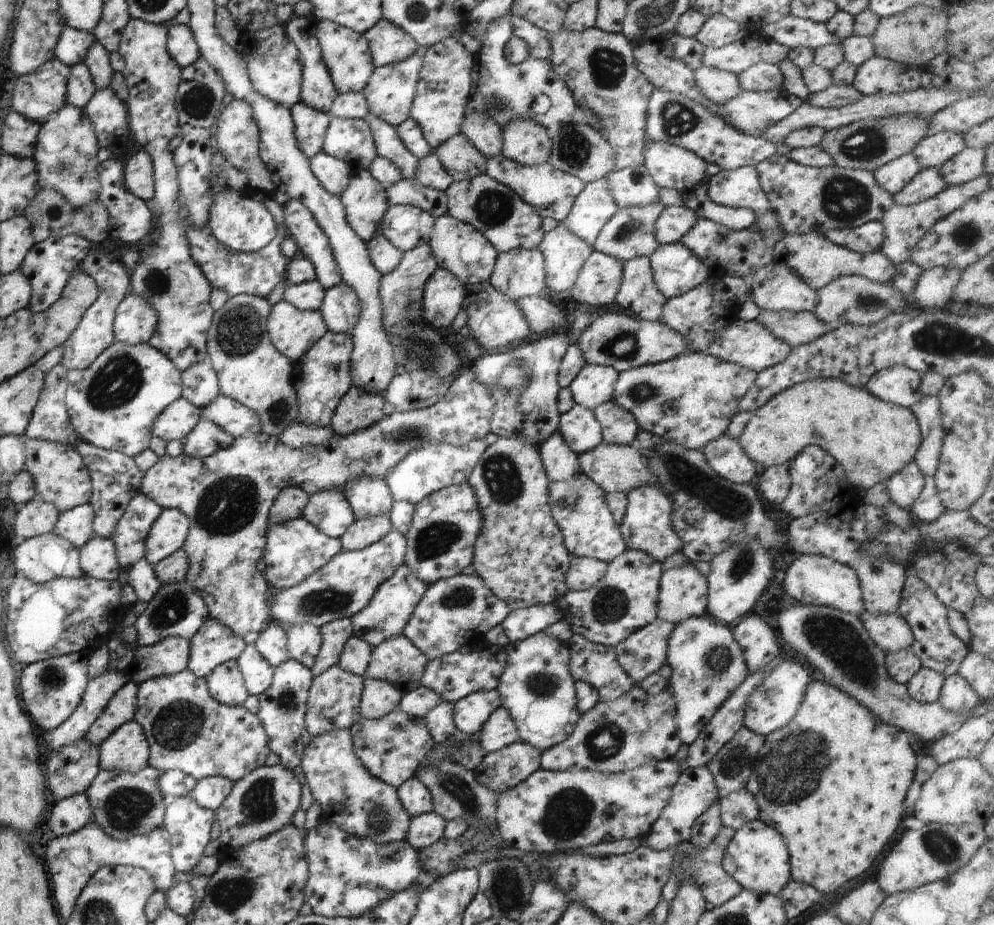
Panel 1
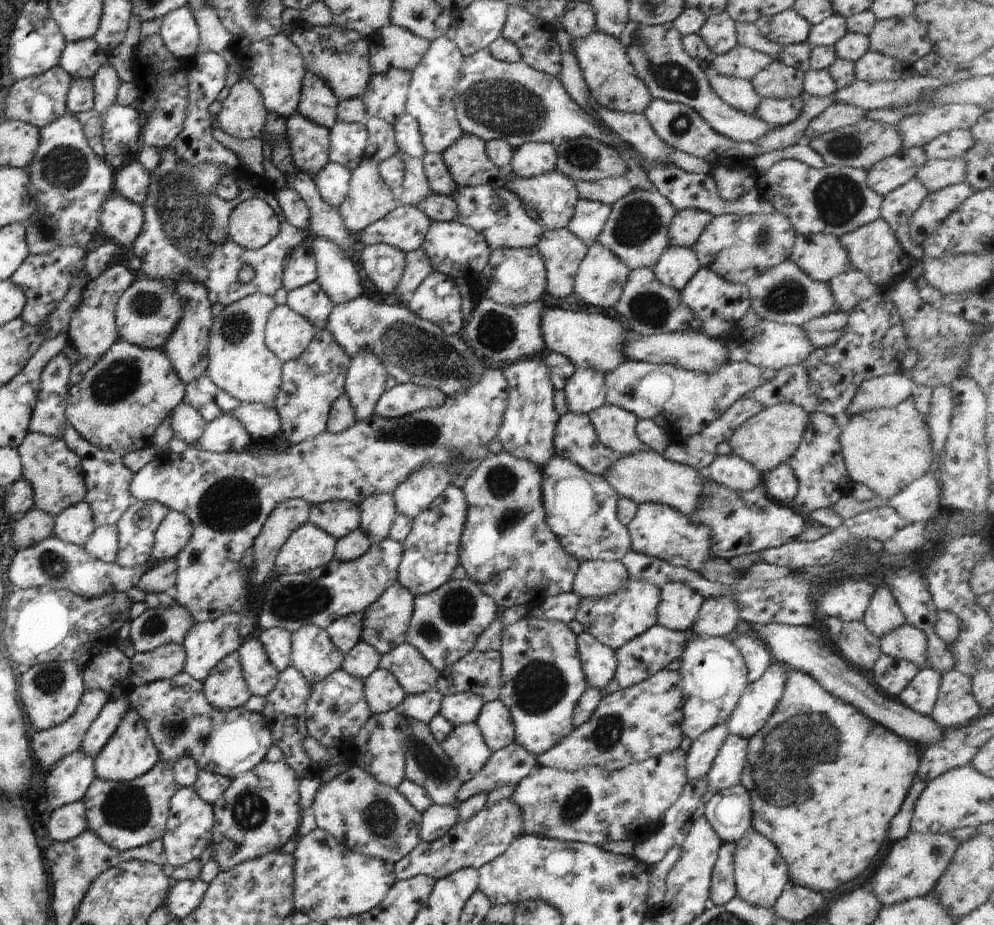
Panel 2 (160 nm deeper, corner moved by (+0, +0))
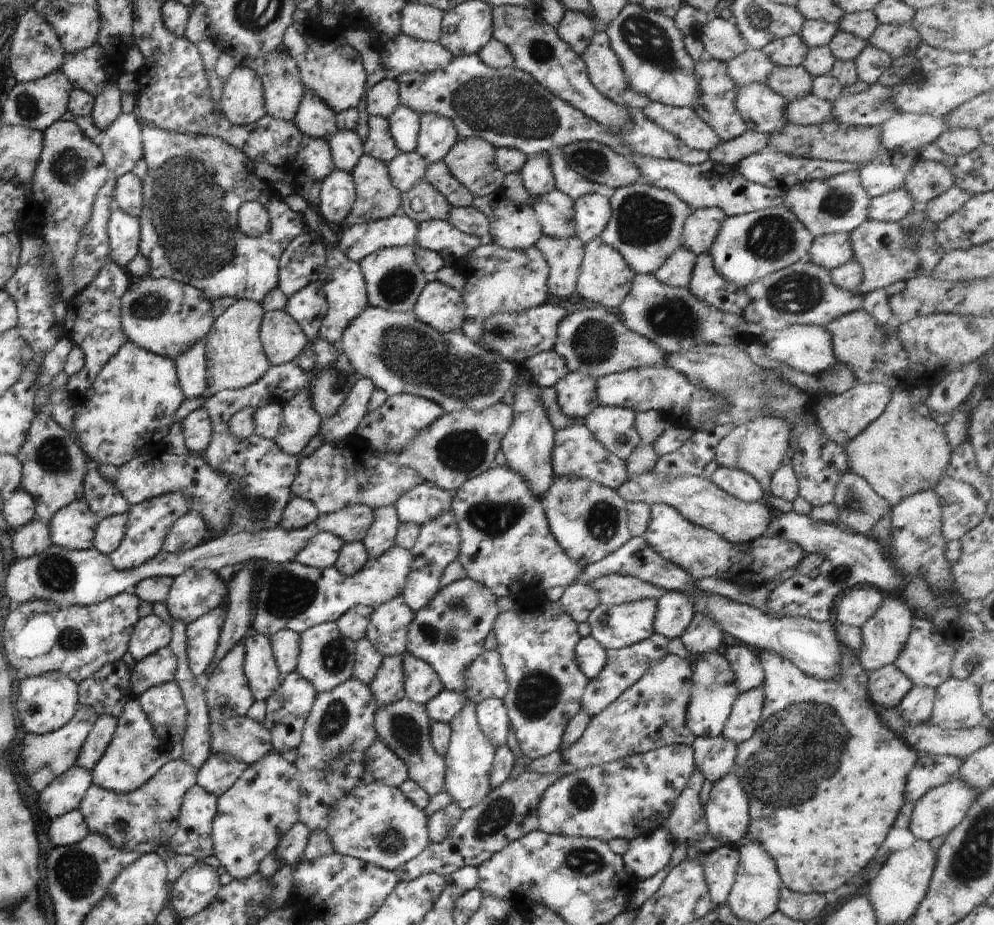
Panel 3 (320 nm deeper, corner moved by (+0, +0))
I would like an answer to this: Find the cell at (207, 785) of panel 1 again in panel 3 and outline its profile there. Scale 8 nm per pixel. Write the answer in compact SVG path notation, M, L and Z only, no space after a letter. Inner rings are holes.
M211 754L197 772L197 784L219 798L248 767L243 760L228 760L224 755Z

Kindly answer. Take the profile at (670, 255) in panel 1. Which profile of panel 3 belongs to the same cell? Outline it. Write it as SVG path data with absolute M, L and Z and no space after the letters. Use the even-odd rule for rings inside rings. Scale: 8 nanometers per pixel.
M682 246L673 252L655 272L655 277L671 287L688 287L693 276L697 254Z

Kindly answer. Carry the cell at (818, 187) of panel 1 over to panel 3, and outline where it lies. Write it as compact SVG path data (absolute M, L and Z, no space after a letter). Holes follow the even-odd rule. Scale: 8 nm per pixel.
M858 171L842 173L821 181L798 183L786 189L784 206L813 234L851 233L868 220L870 197L862 188Z

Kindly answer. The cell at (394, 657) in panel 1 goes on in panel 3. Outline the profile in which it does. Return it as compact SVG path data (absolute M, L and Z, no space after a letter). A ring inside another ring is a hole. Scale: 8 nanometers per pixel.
M410 653L402 656L404 657L405 698L416 704L425 705L444 690L440 677L427 662Z

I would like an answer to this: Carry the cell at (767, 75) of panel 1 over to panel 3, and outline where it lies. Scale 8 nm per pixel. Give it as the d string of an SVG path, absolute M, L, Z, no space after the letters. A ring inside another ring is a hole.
M802 65L799 67L775 66L768 77L766 86L789 103L811 94L812 77L807 74L807 70Z

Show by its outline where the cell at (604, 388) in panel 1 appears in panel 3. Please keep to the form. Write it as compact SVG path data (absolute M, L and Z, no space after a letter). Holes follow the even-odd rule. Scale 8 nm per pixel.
M568 373L553 387L560 410L573 420L586 418L598 405L596 379L582 373Z

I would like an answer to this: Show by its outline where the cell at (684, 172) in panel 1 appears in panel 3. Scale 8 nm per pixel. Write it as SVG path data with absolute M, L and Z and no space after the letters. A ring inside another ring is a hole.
M510 5L493 6L491 15L491 38L504 43L514 57L514 65L531 74L546 90L580 109L600 125L623 127L629 121L629 114L624 106L613 103L594 88L582 57L558 36L555 28L542 18L538 10Z

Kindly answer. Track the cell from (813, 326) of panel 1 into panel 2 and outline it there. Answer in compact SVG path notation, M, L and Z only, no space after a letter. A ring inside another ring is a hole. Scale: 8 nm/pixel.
M845 312L830 313L826 316L813 318L801 326L807 332L811 345L816 349L825 349L839 341L848 324Z

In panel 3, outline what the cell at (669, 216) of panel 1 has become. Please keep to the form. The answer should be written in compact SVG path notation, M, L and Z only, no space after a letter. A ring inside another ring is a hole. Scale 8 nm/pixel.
M716 207L693 210L683 226L683 246L698 256L708 253L726 217Z

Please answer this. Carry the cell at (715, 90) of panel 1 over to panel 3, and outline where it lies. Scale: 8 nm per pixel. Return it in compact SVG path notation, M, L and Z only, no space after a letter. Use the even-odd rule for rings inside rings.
M766 85L737 86L735 105L748 131L770 135L790 123L785 115L787 100L782 98L779 94L776 94L776 92Z

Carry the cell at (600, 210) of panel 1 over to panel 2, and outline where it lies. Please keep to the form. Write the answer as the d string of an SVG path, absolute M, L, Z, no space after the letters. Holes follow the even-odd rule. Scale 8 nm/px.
M580 199L576 203L567 229L580 238L587 247L592 246L602 232L610 213L611 207L607 204Z

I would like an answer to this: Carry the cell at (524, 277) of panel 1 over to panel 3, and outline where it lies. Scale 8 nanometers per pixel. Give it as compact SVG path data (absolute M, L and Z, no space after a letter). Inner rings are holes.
M496 242L480 245L469 252L457 266L465 278L465 319L460 330L477 345L483 337L483 324L493 314L521 313L552 300L547 278L549 266L544 255L535 247L507 249Z

